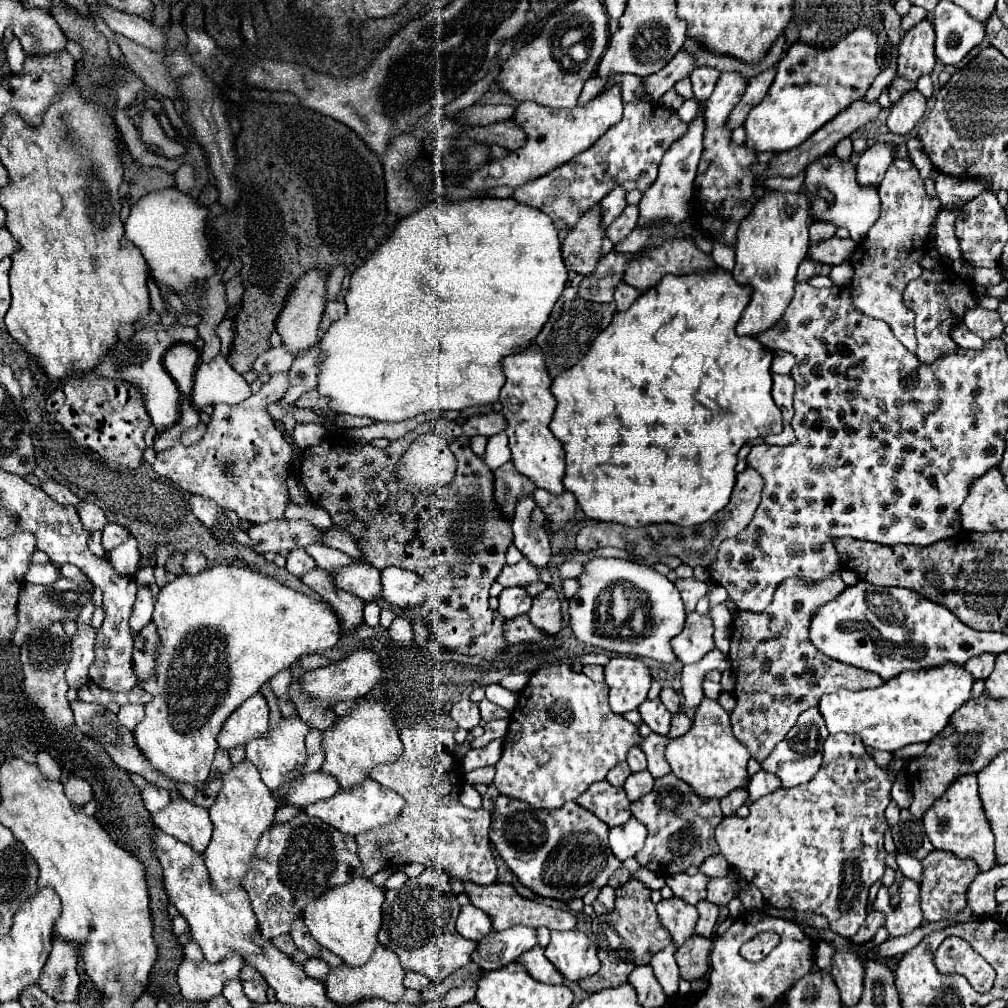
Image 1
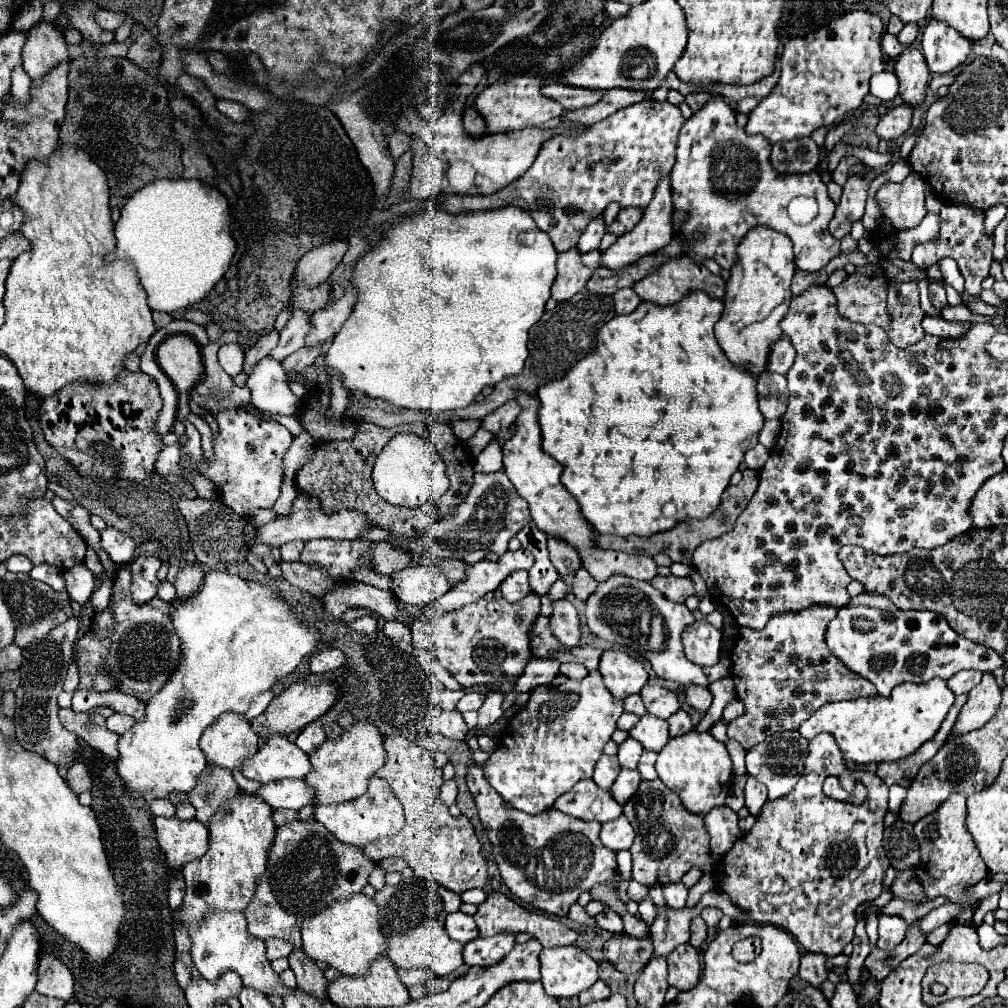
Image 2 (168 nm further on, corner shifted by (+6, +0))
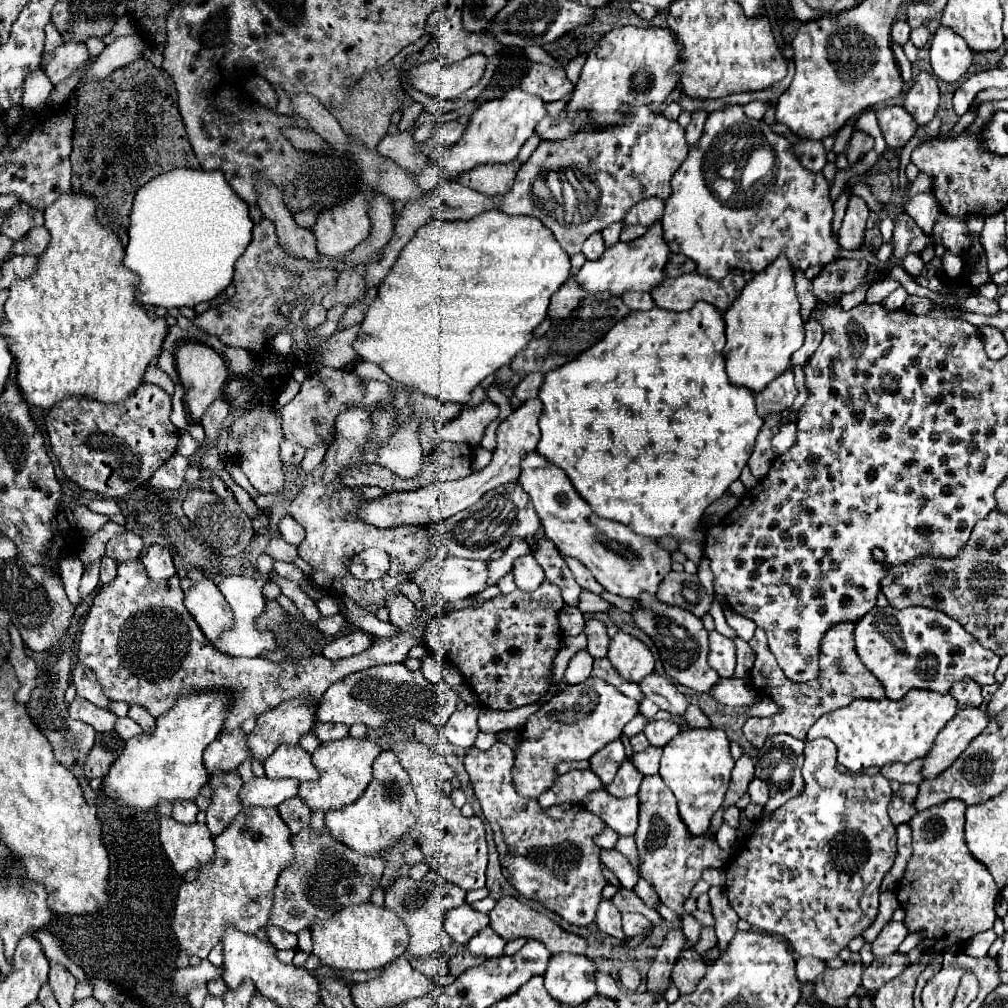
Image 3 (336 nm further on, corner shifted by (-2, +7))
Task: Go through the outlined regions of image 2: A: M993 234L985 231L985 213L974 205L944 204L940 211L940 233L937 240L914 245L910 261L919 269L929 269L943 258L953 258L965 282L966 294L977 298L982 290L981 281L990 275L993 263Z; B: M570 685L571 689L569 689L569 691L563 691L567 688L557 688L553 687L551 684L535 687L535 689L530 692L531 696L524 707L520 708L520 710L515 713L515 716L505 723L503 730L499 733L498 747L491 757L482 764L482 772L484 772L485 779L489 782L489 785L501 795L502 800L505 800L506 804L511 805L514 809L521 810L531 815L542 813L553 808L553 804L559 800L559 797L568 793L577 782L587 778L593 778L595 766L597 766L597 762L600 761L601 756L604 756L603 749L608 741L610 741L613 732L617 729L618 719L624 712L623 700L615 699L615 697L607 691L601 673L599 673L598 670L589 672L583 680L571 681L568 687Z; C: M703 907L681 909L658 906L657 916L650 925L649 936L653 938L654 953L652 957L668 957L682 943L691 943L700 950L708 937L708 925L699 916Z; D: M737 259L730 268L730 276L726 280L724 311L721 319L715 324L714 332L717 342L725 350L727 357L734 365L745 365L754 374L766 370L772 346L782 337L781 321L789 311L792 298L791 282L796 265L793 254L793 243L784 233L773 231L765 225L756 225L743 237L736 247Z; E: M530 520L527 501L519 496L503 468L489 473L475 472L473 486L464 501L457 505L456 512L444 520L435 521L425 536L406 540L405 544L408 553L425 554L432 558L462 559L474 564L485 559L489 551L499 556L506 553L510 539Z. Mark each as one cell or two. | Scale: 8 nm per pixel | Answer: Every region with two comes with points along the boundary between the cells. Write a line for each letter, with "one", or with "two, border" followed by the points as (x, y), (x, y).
A: one
B: one
C: two, border (698, 916), (696, 915), (689, 923), (689, 941)
D: one
E: one

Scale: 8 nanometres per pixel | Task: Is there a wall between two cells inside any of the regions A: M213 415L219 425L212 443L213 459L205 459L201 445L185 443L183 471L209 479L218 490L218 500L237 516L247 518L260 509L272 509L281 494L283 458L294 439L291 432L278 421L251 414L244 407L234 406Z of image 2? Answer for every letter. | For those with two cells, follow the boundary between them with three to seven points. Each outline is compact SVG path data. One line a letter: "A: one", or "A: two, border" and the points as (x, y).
A: one

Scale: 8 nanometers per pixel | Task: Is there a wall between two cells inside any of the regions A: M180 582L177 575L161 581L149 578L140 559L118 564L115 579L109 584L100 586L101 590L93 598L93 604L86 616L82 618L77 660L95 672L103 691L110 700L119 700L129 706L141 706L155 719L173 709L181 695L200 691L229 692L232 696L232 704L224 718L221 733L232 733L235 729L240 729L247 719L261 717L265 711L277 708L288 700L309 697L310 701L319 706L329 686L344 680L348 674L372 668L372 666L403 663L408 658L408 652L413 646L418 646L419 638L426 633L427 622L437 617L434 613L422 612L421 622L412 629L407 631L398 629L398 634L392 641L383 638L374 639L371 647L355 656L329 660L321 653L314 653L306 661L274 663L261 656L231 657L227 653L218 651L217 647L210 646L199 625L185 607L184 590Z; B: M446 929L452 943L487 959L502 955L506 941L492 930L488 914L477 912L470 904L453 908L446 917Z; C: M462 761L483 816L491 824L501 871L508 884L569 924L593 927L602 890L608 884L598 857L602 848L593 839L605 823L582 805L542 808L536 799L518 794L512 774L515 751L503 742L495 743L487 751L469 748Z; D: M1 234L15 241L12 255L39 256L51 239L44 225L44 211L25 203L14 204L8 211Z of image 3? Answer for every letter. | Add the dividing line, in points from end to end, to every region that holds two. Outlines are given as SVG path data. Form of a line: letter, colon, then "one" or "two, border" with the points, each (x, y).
A: one
B: two, border (489, 925), (479, 930), (465, 944), (465, 947)
C: one
D: two, border (43, 225), (35, 225), (15, 241)

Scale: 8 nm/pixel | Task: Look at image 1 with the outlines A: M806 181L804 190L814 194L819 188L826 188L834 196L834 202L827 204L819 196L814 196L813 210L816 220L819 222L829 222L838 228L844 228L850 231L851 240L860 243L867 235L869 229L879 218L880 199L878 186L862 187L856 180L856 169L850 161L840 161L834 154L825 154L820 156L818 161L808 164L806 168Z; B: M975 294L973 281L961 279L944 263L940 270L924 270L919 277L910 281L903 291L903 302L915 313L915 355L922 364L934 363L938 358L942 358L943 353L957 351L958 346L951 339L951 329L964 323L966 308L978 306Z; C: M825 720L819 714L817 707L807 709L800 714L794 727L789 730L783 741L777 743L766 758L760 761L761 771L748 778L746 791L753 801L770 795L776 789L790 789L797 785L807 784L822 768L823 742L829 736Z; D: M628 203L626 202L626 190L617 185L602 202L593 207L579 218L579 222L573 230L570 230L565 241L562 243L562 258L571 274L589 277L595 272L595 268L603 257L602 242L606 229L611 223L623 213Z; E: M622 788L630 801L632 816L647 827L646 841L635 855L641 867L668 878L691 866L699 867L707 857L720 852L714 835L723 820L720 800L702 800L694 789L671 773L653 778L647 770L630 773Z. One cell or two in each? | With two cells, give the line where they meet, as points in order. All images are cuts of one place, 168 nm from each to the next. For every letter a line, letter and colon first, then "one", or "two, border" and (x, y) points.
A: one
B: one
C: two, border (761, 770), (775, 775), (780, 781), (780, 787)
D: two, border (600, 204), (600, 225), (605, 230)
E: two, border (654, 778), (650, 791), (639, 799), (630, 802)

